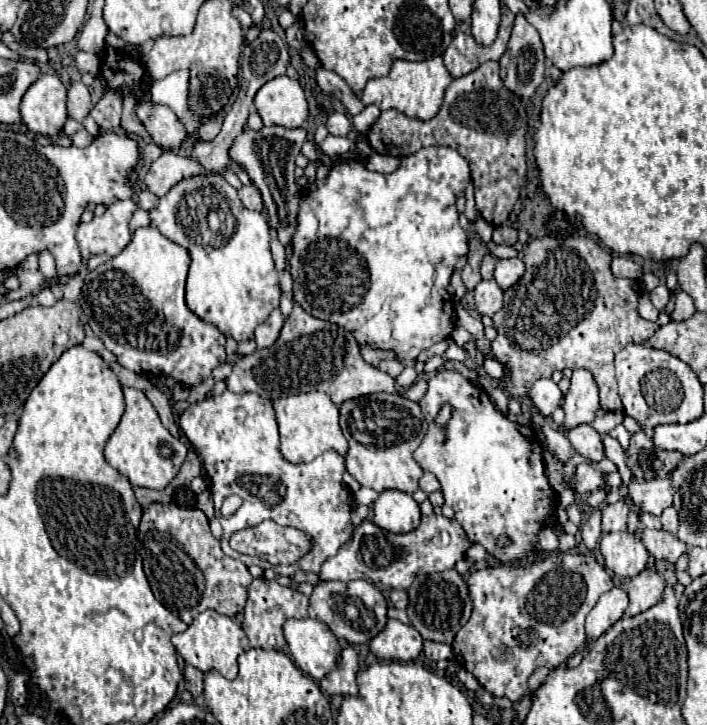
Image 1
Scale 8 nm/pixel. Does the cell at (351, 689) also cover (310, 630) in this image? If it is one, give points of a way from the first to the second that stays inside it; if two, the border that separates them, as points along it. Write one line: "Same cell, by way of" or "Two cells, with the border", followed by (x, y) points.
Two cells, with the border (318, 682), (336, 667), (343, 643)

